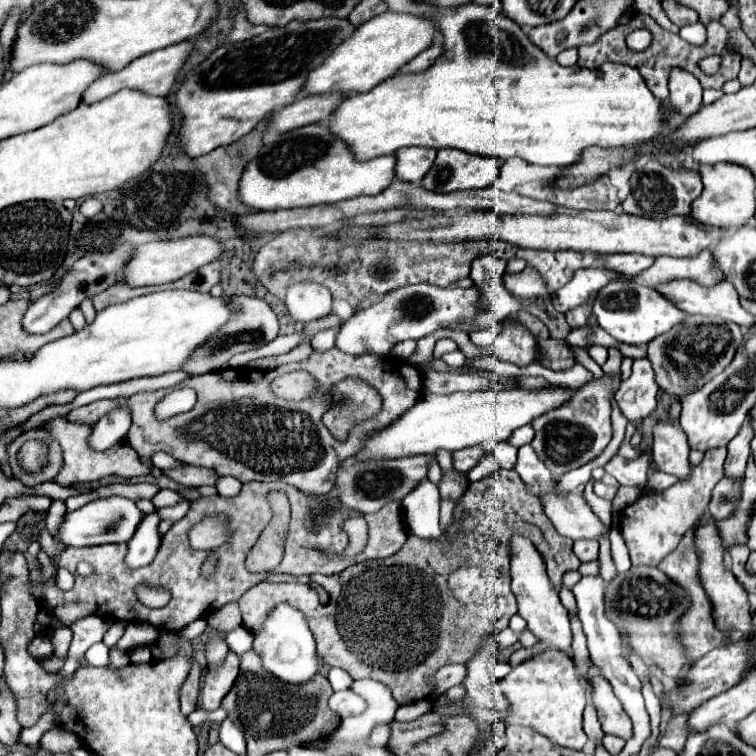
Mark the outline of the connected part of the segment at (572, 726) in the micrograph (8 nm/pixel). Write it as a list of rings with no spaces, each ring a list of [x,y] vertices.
[[[545,650],[541,654],[535,654],[533,658],[517,664],[503,680],[497,680],[495,686],[509,702],[509,710],[503,714],[505,726],[527,726],[543,734],[557,746],[583,750],[583,746],[587,744],[587,734],[581,726],[583,704],[587,702],[585,684],[577,678],[573,660],[567,652]]]

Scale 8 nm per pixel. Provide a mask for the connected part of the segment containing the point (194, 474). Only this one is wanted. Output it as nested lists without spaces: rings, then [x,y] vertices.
[[[183,464],[181,468],[175,468],[175,470],[167,470],[163,472],[165,476],[173,478],[175,482],[183,484],[183,486],[193,486],[193,488],[199,488],[199,486],[215,486],[217,484],[217,474],[209,468],[195,468],[195,466],[189,466],[189,464]]]

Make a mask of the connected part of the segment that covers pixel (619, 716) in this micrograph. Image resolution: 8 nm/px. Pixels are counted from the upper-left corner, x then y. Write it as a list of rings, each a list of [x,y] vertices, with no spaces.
[[[593,674],[589,678],[589,688],[591,688],[591,702],[597,710],[601,728],[605,734],[615,734],[619,738],[631,738],[631,718],[625,714],[619,698],[613,694],[613,688],[605,678],[599,674]]]

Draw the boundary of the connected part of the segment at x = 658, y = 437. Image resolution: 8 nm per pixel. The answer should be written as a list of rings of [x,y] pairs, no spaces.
[[[661,422],[653,428],[653,462],[659,470],[675,476],[677,480],[691,478],[689,444],[677,424]]]

